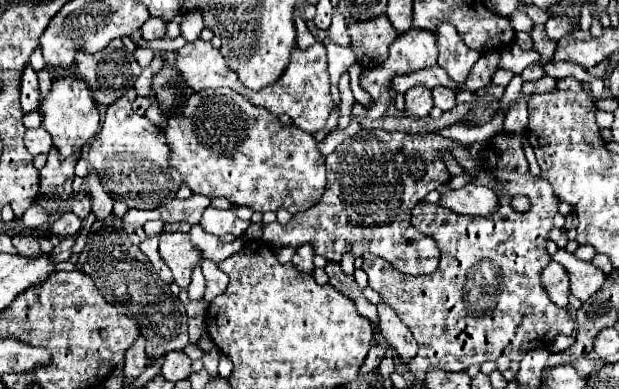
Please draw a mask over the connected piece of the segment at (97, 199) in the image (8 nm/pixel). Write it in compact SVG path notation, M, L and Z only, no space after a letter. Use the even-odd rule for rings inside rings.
M91 171L87 175L87 181L89 181L89 195L91 195L91 205L93 205L91 211L95 213L97 219L103 219L113 211L113 201L105 197L105 191L101 187L101 179L99 179L97 171Z

